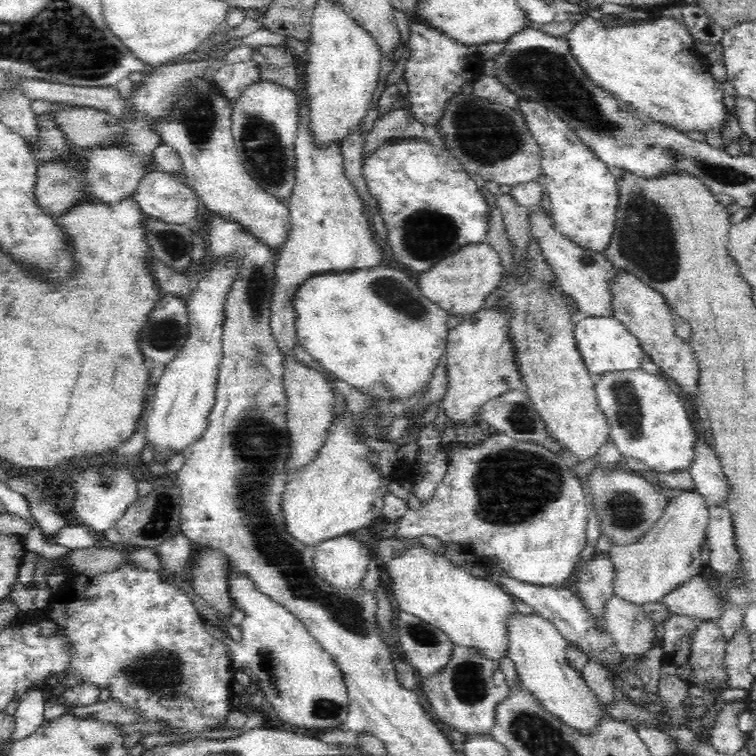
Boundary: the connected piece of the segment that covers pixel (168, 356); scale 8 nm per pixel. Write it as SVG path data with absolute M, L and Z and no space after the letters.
M166 294L158 298L154 308L150 310L146 324L138 332L138 348L144 360L152 360L150 364L156 371L174 360L177 352L182 348L186 334L188 334L188 316L186 315L185 298Z

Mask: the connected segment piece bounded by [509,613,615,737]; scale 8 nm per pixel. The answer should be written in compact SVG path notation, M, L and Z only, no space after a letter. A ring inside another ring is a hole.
M518 613L509 622L510 660L523 686L536 698L546 713L566 727L576 730L578 735L595 737L603 725L603 720L612 720L615 716L588 686L581 671L570 666L567 658L568 644L556 625L540 615Z

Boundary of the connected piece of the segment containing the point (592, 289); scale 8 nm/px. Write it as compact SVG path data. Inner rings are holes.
M539 208L529 213L531 233L539 238L541 249L547 261L553 266L561 289L566 292L576 305L576 317L581 318L615 318L613 309L613 292L611 284L619 275L619 270L607 259L604 253L581 249L572 243L552 224Z

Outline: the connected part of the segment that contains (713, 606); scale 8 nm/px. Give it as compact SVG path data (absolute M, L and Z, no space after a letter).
M701 576L668 594L663 602L673 614L694 616L704 621L717 622L725 610L721 598Z

